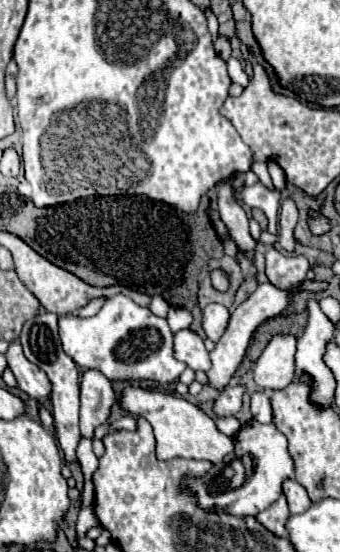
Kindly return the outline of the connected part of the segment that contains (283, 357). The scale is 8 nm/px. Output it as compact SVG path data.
M291 334L271 338L259 360L255 362L255 384L263 390L283 390L295 378L295 344Z

